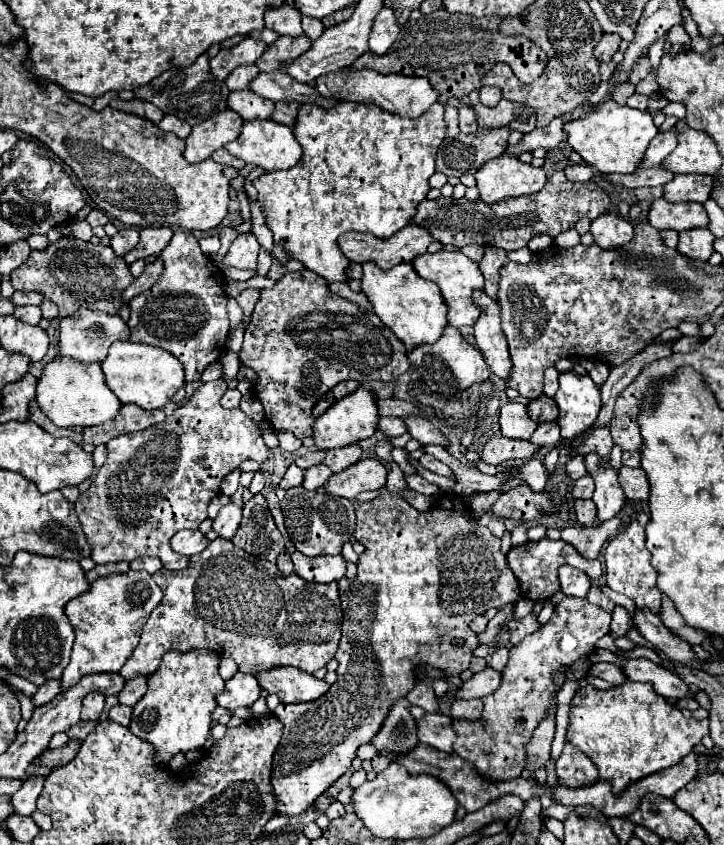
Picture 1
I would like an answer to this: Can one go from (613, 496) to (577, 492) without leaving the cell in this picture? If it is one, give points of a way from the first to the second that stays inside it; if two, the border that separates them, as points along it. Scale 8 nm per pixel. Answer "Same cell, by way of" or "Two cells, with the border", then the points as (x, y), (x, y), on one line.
Two cells, with the border (588, 474), (591, 475), (591, 477), (593, 478), (595, 486), (594, 495), (592, 499)

